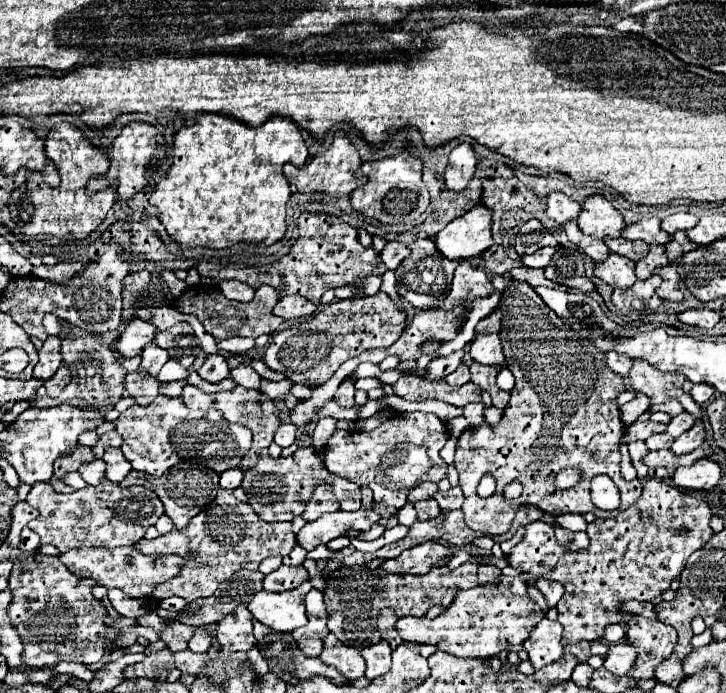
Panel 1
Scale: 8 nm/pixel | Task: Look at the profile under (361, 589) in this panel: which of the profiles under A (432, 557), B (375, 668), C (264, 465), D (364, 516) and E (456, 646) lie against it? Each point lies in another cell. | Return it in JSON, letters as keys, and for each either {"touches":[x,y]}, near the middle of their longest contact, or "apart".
{"A":{"touches":[406,573]},"B":{"touches":[371,644]},"C":"apart","D":"apart","E":{"touches":[458,591]}}

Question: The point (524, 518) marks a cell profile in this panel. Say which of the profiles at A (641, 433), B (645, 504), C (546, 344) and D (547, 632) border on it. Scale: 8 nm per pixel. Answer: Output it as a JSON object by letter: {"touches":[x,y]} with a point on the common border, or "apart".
{"A":"apart","B":{"touches":[532,521]},"C":{"touches":[514,517]},"D":"apart"}

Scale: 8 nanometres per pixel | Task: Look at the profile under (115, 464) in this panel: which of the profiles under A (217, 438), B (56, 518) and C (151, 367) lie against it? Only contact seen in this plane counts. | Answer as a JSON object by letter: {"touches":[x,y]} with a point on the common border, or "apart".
{"A":{"touches":[125,458]},"B":{"touches":[111,481]},"C":"apart"}

